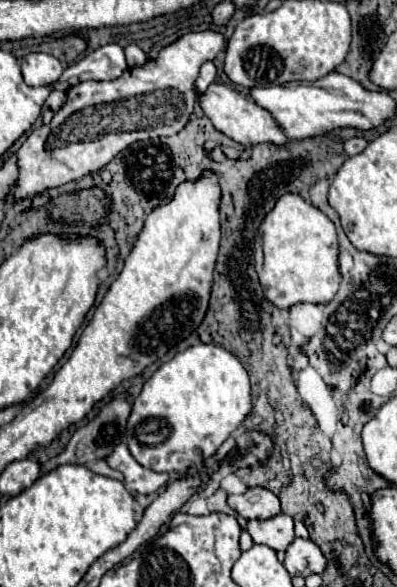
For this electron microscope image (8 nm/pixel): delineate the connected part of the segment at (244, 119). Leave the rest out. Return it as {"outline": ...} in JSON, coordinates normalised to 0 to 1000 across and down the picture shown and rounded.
{"outline":[[[531,141],[516,158],[496,158],[496,172],[501,172],[501,182],[516,193],[516,199],[526,199],[526,206],[562,230],[592,237],[607,247],[662,244],[662,240],[678,240],[693,247],[723,244],[723,233],[713,230],[713,223],[703,223],[703,216],[693,216],[693,206],[683,203],[683,196],[673,196],[673,189],[662,189],[627,165],[607,162],[602,155],[562,145],[562,141]]]}

